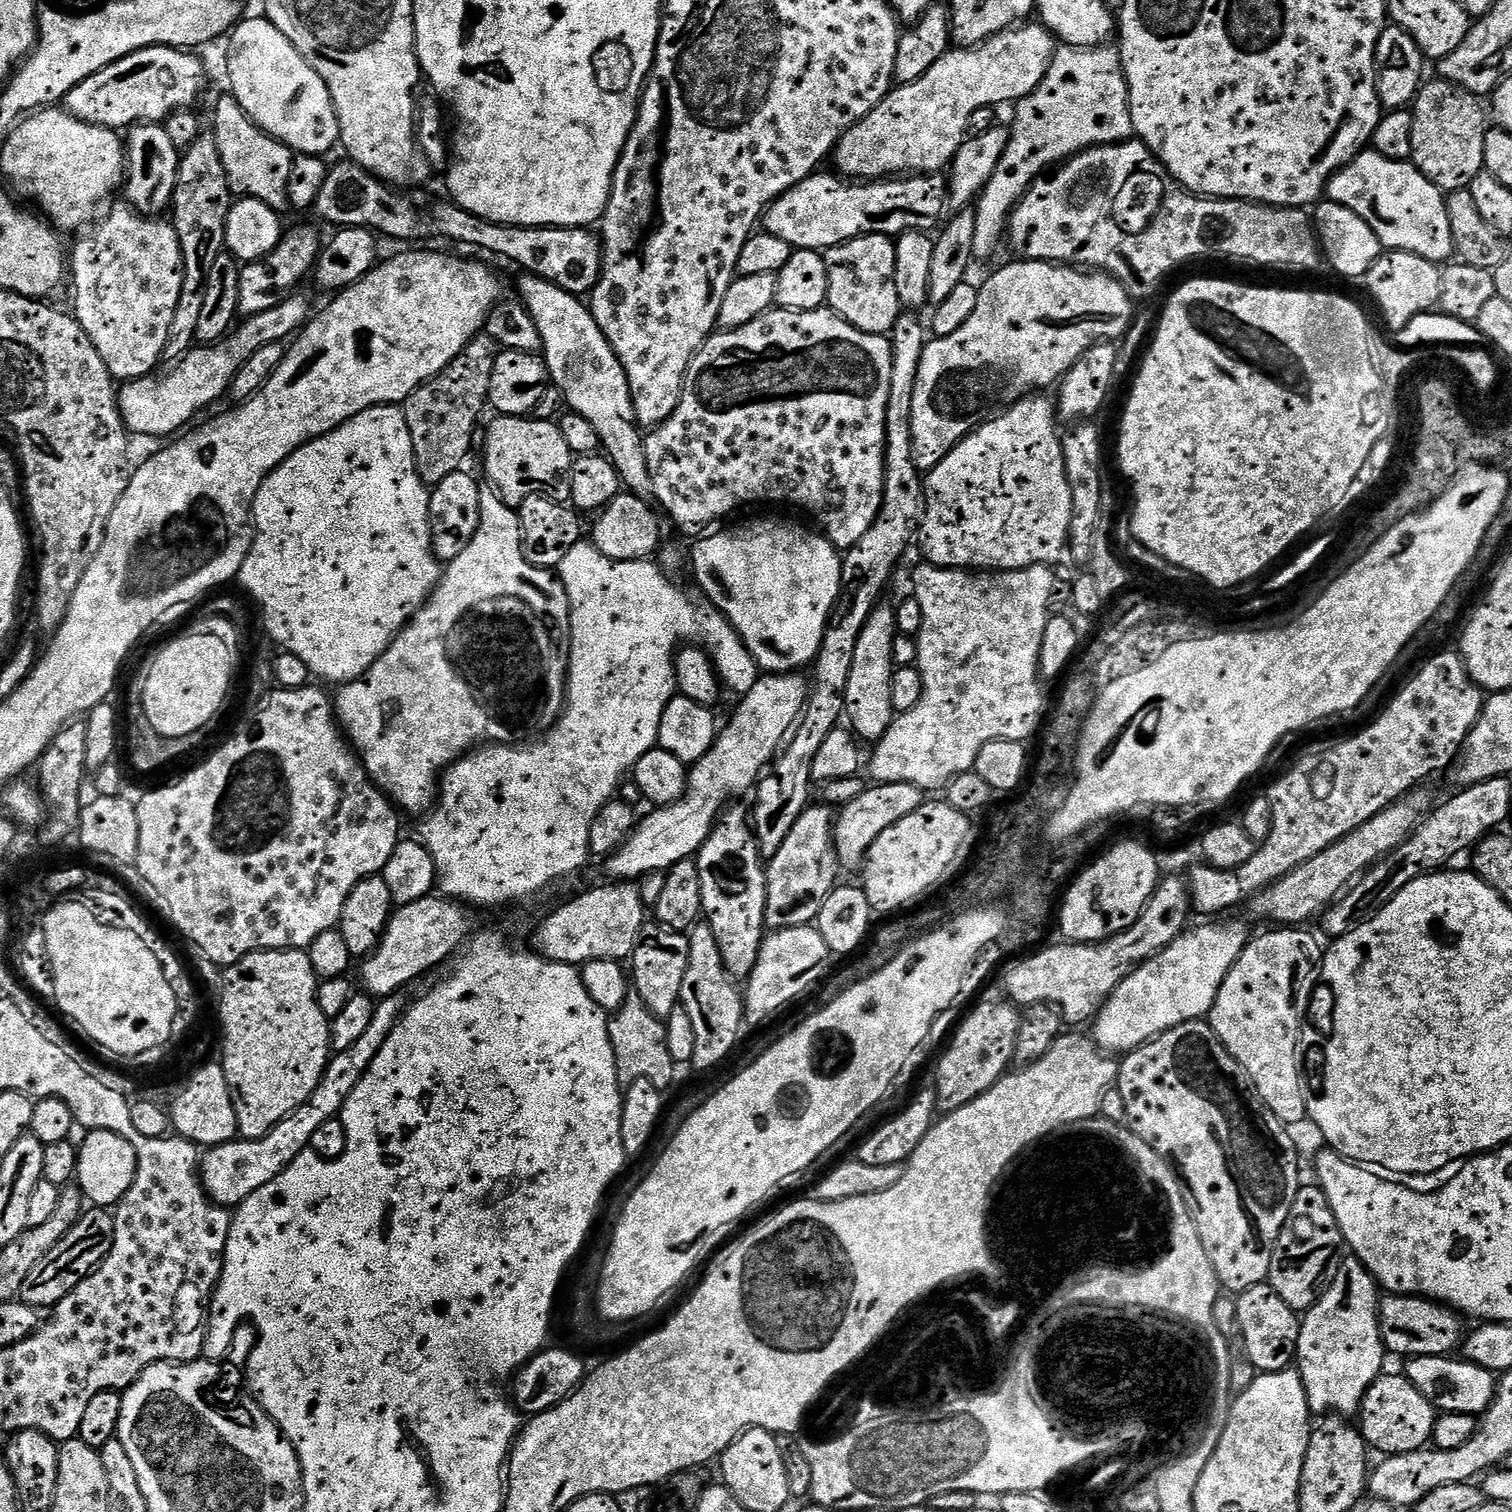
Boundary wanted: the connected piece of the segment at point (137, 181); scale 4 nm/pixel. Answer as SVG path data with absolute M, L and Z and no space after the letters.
M133 124L126 132L127 203L144 216L160 218L172 207L182 152L174 146L167 127L159 124Z

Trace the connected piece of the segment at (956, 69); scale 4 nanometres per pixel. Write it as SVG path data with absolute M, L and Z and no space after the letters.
M1028 22L1015 30L999 32L975 48L957 47L950 50L938 62L934 62L934 66L930 66L922 78L893 87L887 98L878 102L878 106L874 106L866 118L844 132L834 149L835 171L841 177L856 182L900 178L905 174L943 173L969 135L970 114L979 108L999 105L999 100L1017 102L1031 95L1042 82L1057 47L1057 41L1043 24Z

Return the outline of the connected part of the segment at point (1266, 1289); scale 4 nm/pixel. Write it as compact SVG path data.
M1265 1282L1250 1290L1239 1293L1235 1297L1237 1316L1235 1327L1240 1328L1240 1336L1244 1339L1242 1351L1248 1356L1253 1369L1257 1373L1280 1372L1284 1368L1293 1367L1296 1359L1296 1347L1300 1337L1301 1317Z

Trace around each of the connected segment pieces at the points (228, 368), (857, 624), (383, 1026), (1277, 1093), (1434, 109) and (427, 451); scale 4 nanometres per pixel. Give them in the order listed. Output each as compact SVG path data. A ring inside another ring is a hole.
M293 294L278 306L262 314L247 317L227 337L207 346L193 347L192 351L175 361L165 376L153 374L143 376L141 380L129 380L121 383L116 401L124 419L124 427L129 433L140 436L168 436L179 433L183 424L191 425L203 408L208 408L220 395L232 387L234 374L250 354L262 350L262 346L279 344L295 337L310 319L308 300L300 294Z
M901 311L890 333L892 373L890 399L886 402L884 501L878 510L878 518L874 518L874 526L870 526L870 530L866 530L866 534L862 534L862 538L858 538L858 542L854 542L854 546L843 553L844 609L842 604L839 611L829 619L828 628L824 632L822 646L814 661L816 677L811 677L810 680L810 695L804 706L804 715L800 717L790 739L771 765L772 776L765 775L754 792L756 805L751 805L750 820L754 825L760 854L765 858L771 858L780 844L786 842L786 834L790 834L794 822L798 822L798 818L813 799L814 758L822 747L822 742L826 742L826 734L830 734L830 730L834 730L845 719L846 682L850 682L850 666L854 666L854 649L858 647L862 626L866 626L870 614L883 597L880 595L883 594L900 555L907 550L911 540L913 543L920 517L924 515L924 480L920 467L914 460L912 415L914 382L918 382L918 362L922 362L924 347L928 345L930 336L926 331L925 321L923 324L916 316L919 315L915 311Z
M395 992L393 996L383 997L377 1003L370 1027L355 1040L354 1046L335 1053L329 1059L324 1077L320 1079L314 1094L310 1094L310 1098L306 1098L306 1102L302 1102L298 1110L294 1110L285 1120L278 1122L262 1138L237 1138L225 1144L218 1144L203 1153L200 1181L204 1183L204 1191L208 1193L208 1199L213 1204L221 1204L229 1210L235 1209L243 1200L250 1198L254 1190L262 1190L266 1182L274 1182L274 1178L278 1178L278 1174L282 1174L282 1170L286 1170L290 1162L301 1159L309 1151L315 1132L325 1122L335 1120L343 1113L346 1098L350 1098L350 1094L354 1094L358 1087L358 1082L366 1078L370 1062L374 1062L378 1050L382 1050L382 1042L390 1038L394 1026L400 1021L410 1003L409 997L406 997L404 992Z
M1296 926L1249 939L1218 990L1218 998L1206 1020L1218 1034L1222 1046L1246 1070L1265 1109L1284 1126L1309 1119L1309 1097L1304 1096L1300 1073L1300 1031L1308 1012L1312 987L1318 984L1322 944Z
M1439 78L1420 85L1411 109L1414 118L1414 146L1411 163L1444 192L1468 188L1483 171L1485 134L1488 122L1481 99L1465 88Z
M487 334L475 336L444 372L417 386L404 401L402 411L414 442L416 469L424 484L435 486L442 478L450 478L450 474L465 467L464 459L472 448L480 411L488 404L490 374L494 374L497 355L494 338Z

